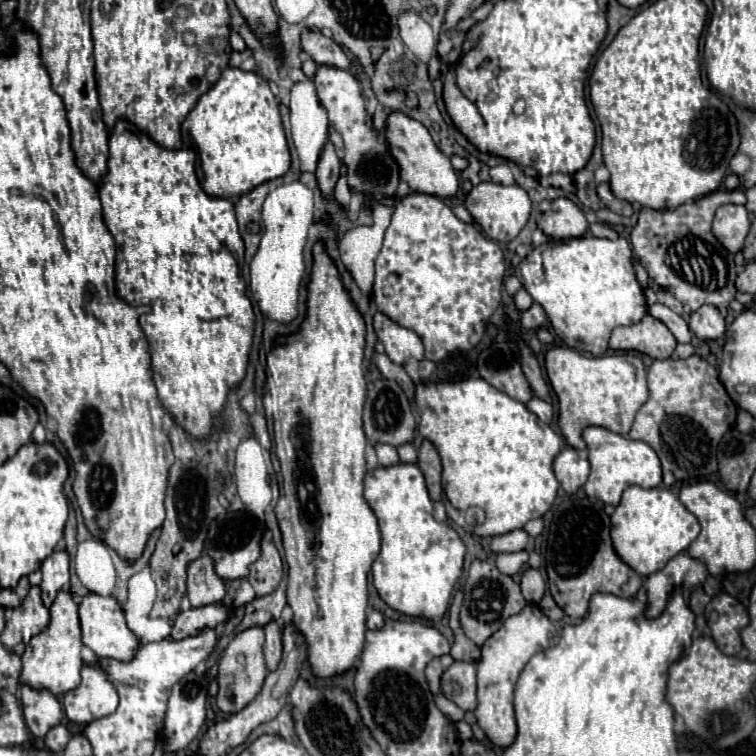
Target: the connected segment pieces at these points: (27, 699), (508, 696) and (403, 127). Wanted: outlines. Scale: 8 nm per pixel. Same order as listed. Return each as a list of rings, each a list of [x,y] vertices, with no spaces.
[[[28,684],[20,686],[22,692],[22,708],[24,708],[24,718],[26,718],[26,726],[30,728],[30,732],[34,736],[44,738],[44,734],[62,722],[64,712],[62,712],[62,704],[58,702],[58,698],[42,688],[30,688]]]
[[[528,604],[520,614],[508,618],[502,628],[482,646],[482,656],[476,664],[478,668],[478,710],[474,710],[476,720],[480,720],[480,728],[486,732],[492,744],[500,748],[508,748],[516,738],[516,720],[512,694],[514,684],[526,666],[526,662],[550,648],[554,644],[554,624],[540,612],[536,604]]]
[[[388,114],[386,118],[386,130],[384,130],[388,148],[392,150],[392,156],[396,158],[400,166],[400,178],[408,182],[412,192],[422,192],[422,194],[434,194],[434,196],[454,196],[458,190],[458,178],[456,172],[450,166],[450,158],[444,156],[430,132],[422,122],[416,122],[414,118],[408,118],[408,114]]]

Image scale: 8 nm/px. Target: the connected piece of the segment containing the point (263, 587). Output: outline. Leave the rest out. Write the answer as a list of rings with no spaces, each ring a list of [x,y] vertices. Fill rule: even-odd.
[[[266,536],[260,542],[260,558],[250,566],[250,584],[254,586],[258,596],[270,594],[278,582],[282,580],[282,558],[276,550],[276,546],[272,544],[272,540],[268,540]]]

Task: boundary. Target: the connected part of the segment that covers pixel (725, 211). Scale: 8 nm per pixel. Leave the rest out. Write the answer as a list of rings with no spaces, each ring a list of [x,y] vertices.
[[[724,204],[716,210],[712,232],[728,252],[736,254],[744,248],[748,230],[750,230],[750,218],[744,206]]]

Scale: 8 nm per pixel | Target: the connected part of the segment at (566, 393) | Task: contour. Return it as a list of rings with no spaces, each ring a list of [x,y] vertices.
[[[550,348],[546,352],[546,374],[558,396],[558,426],[560,426],[566,442],[576,450],[584,448],[582,430],[588,426],[604,426],[616,434],[628,436],[638,408],[648,400],[646,370],[638,356],[628,358],[628,354],[614,354],[614,356],[596,356],[594,358],[594,356],[578,354],[576,350],[570,350],[570,348]]]

